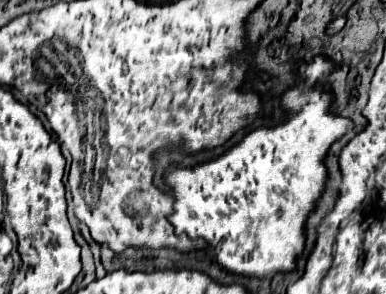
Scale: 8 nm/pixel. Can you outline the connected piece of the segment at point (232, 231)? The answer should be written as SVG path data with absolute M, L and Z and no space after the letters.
M322 55L314 57L312 63L302 61L298 73L304 77L304 85L300 89L290 89L284 95L282 105L290 111L284 123L248 132L240 145L236 145L216 161L198 165L194 169L172 167L172 171L168 173L166 181L172 187L172 197L176 199L174 213L168 219L174 225L176 233L186 233L190 239L204 239L210 245L208 253L214 255L216 261L230 273L266 277L278 271L292 271L296 257L304 251L304 221L322 195L328 177L324 157L330 145L352 127L352 121L348 117L332 115L328 111L332 105L328 87L326 91L318 89L320 79L332 69L334 63Z

